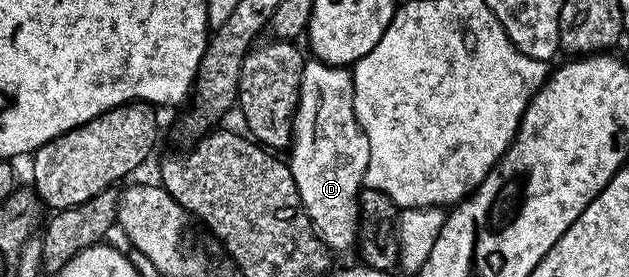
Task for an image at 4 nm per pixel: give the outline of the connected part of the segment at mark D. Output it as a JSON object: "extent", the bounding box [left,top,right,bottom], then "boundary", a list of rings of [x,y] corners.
{"extent":[288,59,369,253],"boundary":[[[307,59],[302,65],[298,109],[294,111],[294,138],[288,149],[288,163],[311,226],[326,247],[335,253],[345,248],[353,249],[358,244],[358,193],[364,187],[369,153],[368,138],[354,109],[351,69],[325,64],[323,60]]]}

